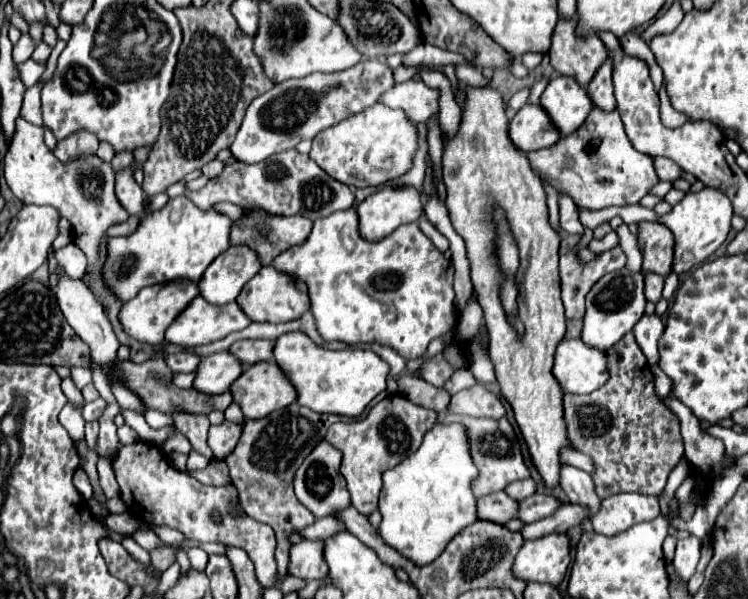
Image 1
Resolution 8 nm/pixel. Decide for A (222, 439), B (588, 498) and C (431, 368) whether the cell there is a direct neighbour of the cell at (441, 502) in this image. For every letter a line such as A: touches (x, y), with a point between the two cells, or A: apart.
A: apart
B: apart
C: apart

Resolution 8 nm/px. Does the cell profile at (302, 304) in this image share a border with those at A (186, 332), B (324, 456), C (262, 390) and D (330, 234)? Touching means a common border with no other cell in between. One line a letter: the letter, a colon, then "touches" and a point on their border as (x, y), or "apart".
A: touches (243, 311)
B: apart
C: apart
D: touches (298, 279)

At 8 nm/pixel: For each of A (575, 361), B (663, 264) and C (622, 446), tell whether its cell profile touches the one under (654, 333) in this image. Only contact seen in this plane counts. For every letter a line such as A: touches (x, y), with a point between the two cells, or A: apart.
A: apart
B: apart
C: touches (640, 348)

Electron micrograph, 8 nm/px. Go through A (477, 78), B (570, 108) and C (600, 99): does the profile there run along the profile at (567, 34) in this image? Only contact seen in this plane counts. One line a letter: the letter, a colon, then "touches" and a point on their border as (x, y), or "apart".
A: apart
B: touches (572, 77)
C: touches (598, 68)

